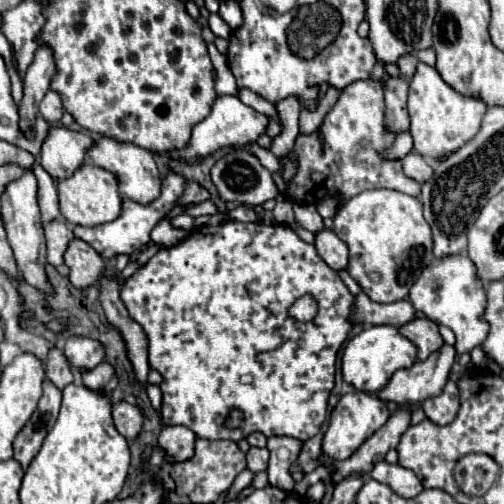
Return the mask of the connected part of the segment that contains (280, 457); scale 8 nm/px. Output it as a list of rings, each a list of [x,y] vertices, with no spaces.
[[[269,437],[267,439],[267,449],[271,451],[271,459],[269,459],[269,485],[283,489],[283,491],[291,491],[295,481],[289,473],[291,463],[297,459],[297,455],[301,453],[303,443],[293,439],[293,437]]]

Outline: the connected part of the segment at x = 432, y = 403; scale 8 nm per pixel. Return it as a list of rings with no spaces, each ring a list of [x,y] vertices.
[[[447,381],[443,393],[439,397],[431,397],[421,403],[427,419],[435,425],[449,425],[455,421],[459,413],[459,389],[455,381]]]

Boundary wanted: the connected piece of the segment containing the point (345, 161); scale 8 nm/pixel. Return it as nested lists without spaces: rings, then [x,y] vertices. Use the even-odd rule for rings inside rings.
[[[375,79],[355,81],[347,85],[333,109],[323,117],[321,125],[311,133],[303,135],[299,133],[295,147],[289,155],[281,157],[281,169],[273,173],[273,181],[277,189],[293,203],[309,205],[323,199],[327,193],[339,193],[341,201],[349,201],[349,197],[355,197],[357,193],[365,189],[375,187],[387,187],[401,193],[409,193],[411,197],[421,195],[421,183],[413,181],[411,177],[405,177],[401,169],[401,159],[385,159],[381,153],[389,149],[395,143],[395,133],[387,131],[383,121],[383,85]],[[289,157],[297,159],[297,173],[291,181],[283,181],[283,167]],[[335,167],[335,185],[333,189],[327,189],[327,179],[331,177],[331,171]]]

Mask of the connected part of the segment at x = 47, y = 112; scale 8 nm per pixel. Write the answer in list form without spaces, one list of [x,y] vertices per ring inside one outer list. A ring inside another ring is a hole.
[[[47,91],[41,105],[39,105],[39,113],[45,117],[61,117],[63,115],[63,105],[61,105],[61,97],[55,91]]]

